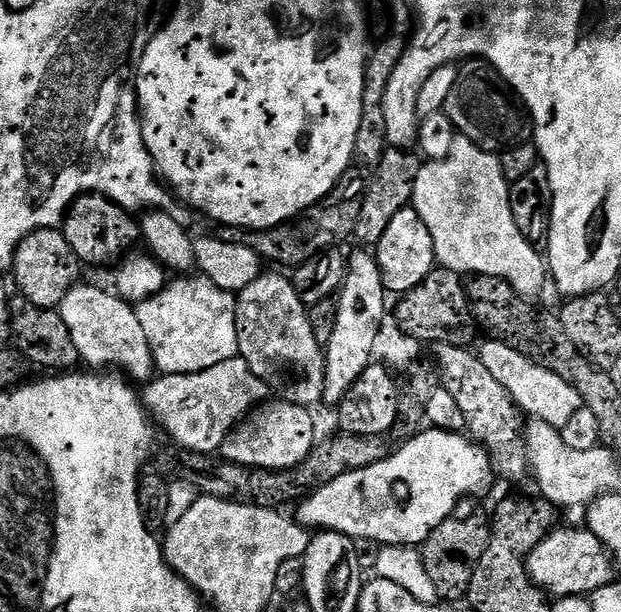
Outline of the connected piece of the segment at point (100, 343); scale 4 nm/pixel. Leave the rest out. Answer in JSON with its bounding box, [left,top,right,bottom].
[57,284,157,382]

